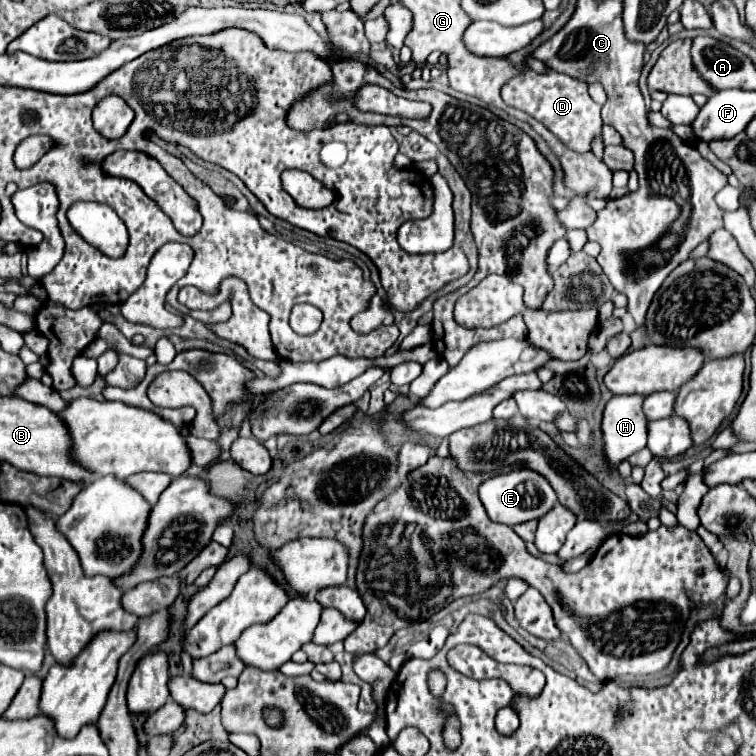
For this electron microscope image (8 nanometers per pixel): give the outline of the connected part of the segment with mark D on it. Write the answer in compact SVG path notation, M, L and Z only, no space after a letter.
M526 69L524 75L510 79L502 87L504 103L530 113L534 119L544 123L566 147L578 153L592 151L592 139L602 135L602 119L600 119L600 105L594 103L588 95L588 85L584 81L572 79L568 75L548 71L540 75L536 71Z

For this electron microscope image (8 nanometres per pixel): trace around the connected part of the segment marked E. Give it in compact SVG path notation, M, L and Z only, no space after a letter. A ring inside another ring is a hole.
M512 469L508 473L490 477L478 487L478 493L488 517L496 523L504 523L510 527L530 519L544 517L556 503L556 493L550 487L550 483L542 475L530 469Z

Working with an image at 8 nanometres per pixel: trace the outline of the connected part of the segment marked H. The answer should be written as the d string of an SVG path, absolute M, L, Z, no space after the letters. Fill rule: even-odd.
M616 395L608 401L602 419L606 457L610 463L620 463L632 453L646 447L648 419L642 411L642 395Z

